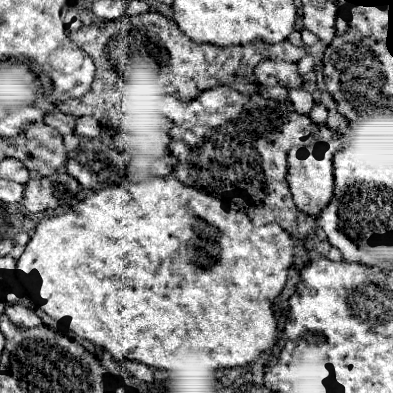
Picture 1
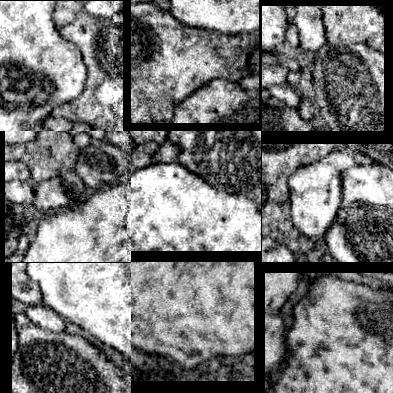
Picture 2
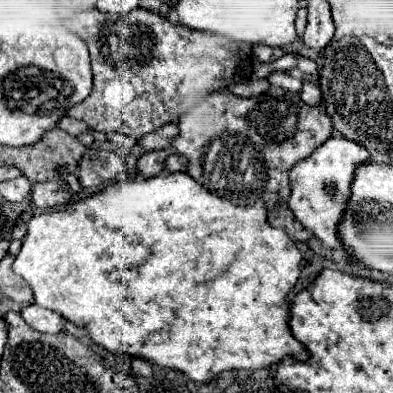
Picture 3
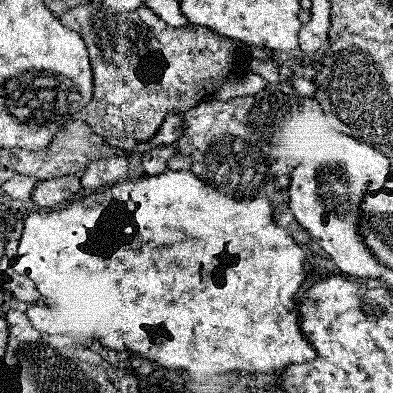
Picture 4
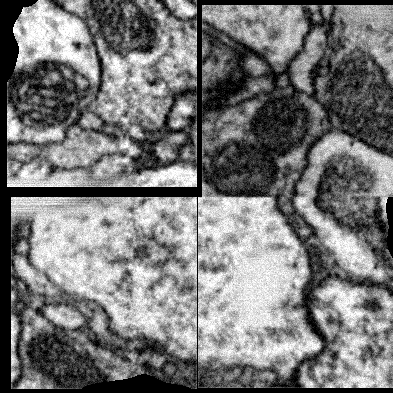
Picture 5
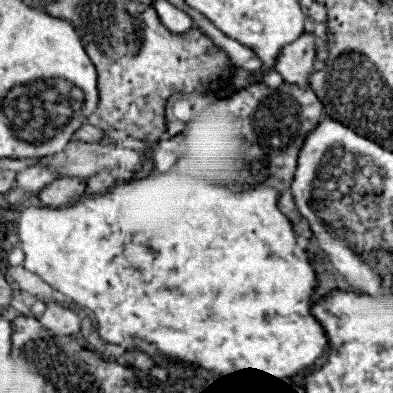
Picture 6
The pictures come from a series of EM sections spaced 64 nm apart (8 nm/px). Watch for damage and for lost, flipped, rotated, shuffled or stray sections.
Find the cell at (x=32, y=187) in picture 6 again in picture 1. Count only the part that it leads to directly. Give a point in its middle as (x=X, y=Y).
(x=6, y=191)

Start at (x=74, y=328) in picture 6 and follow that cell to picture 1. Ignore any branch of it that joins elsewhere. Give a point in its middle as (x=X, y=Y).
(x=22, y=316)

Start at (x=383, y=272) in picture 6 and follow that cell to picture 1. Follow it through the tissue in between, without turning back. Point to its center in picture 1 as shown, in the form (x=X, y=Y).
(x=309, y=169)

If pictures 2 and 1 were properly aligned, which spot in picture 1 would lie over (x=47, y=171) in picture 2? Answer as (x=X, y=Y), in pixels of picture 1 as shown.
(x=42, y=171)

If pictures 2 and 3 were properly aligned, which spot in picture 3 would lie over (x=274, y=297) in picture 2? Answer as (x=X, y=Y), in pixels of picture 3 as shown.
(x=271, y=286)

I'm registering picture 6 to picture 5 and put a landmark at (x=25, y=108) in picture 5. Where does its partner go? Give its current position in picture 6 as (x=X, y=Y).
(x=18, y=118)

